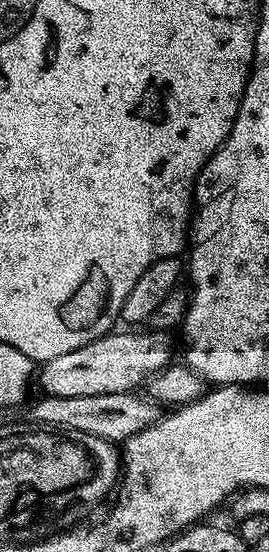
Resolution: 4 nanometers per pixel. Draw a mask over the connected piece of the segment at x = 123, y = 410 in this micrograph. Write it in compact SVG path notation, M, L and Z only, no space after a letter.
M125 391L124 393L100 393L96 397L56 397L43 394L34 404L31 402L29 422L44 427L55 427L76 433L88 433L100 437L115 445L131 439L146 427L151 427L159 418L160 411L149 398L141 394Z

